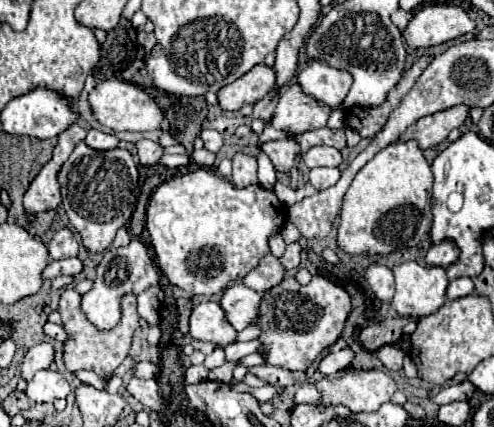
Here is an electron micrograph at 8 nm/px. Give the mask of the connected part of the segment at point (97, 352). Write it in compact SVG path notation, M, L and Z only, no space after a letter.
M67 288L61 294L59 300L59 314L63 320L63 328L69 334L69 340L65 342L65 368L69 372L77 372L77 370L93 370L99 376L111 376L111 372L127 358L129 348L131 348L131 336L135 332L135 328L139 326L139 314L137 314L137 300L133 294L125 294L121 298L121 320L117 324L117 328L111 328L109 332L97 332L97 328L93 328L93 324L89 324L89 320L85 320L85 314L81 312L81 294L73 288Z

